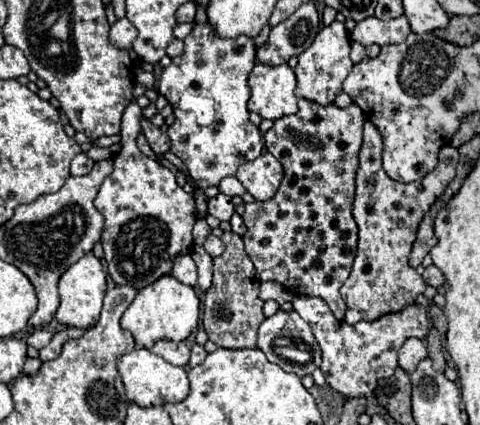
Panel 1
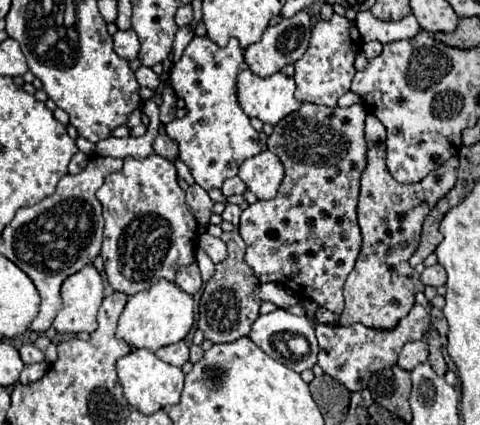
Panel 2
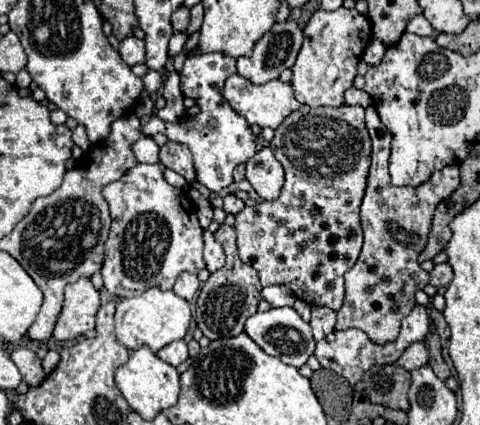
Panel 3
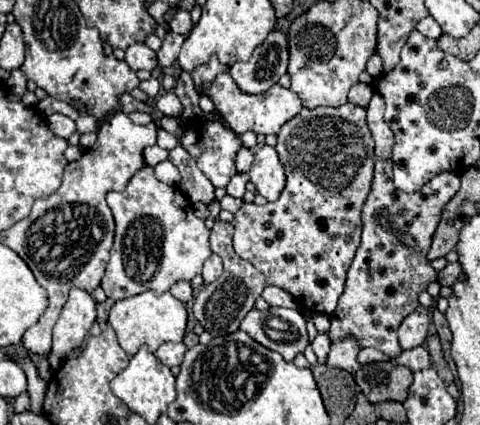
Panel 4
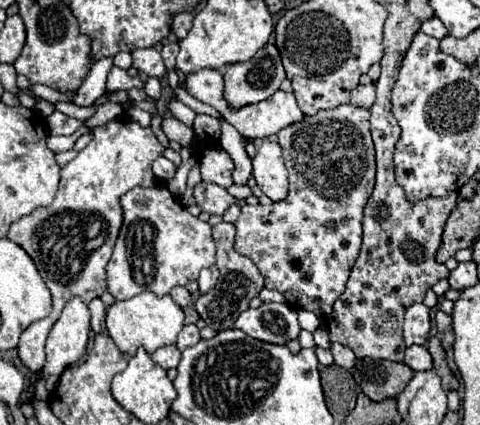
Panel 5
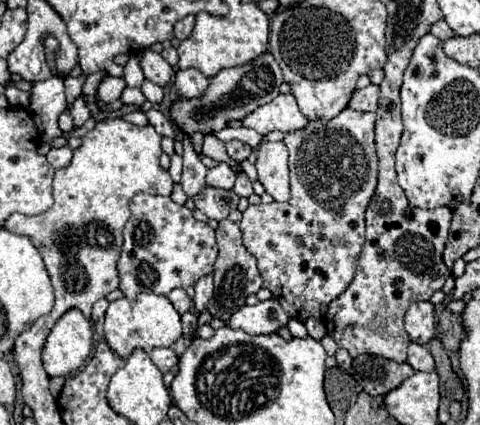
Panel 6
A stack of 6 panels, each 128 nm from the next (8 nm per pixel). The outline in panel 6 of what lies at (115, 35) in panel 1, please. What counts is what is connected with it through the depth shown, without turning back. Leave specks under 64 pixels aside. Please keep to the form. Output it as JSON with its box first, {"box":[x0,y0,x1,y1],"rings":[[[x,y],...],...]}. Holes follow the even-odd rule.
{"box":[140,50,174,86],"rings":[[[152,50],[140,52],[140,66],[144,70],[144,76],[158,86],[166,86],[174,74],[172,66],[158,52]]]}

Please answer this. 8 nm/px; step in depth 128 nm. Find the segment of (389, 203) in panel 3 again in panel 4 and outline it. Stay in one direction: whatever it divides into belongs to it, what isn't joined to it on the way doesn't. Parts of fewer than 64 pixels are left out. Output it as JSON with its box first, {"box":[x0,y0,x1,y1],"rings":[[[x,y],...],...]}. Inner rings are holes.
{"box":[330,94,460,358],"rings":[[[374,94],[368,104],[368,126],[376,142],[374,154],[374,180],[368,200],[362,210],[362,244],[356,250],[356,258],[348,270],[346,288],[338,300],[336,312],[330,316],[332,330],[330,340],[356,338],[360,348],[376,348],[390,358],[398,358],[402,348],[396,338],[396,330],[404,316],[418,308],[418,294],[438,278],[438,272],[430,266],[426,254],[432,244],[432,236],[440,224],[444,206],[460,190],[460,176],[454,172],[442,172],[432,182],[424,184],[420,194],[406,194],[392,184],[392,146],[394,134],[384,122],[384,98]]]}

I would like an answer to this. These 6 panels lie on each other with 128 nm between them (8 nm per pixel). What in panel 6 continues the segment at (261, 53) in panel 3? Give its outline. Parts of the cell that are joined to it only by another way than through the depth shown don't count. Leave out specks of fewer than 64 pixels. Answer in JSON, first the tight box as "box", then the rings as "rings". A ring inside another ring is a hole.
{"box":[170,52,282,136],"rings":[[[270,52],[258,56],[256,60],[236,66],[236,68],[226,68],[218,72],[214,78],[210,78],[210,84],[206,92],[200,98],[180,98],[170,106],[170,118],[176,122],[182,134],[192,136],[194,132],[200,134],[212,134],[228,126],[232,120],[244,120],[250,112],[256,108],[268,104],[278,96],[278,88],[282,84],[282,72],[280,66],[276,64],[274,56]]]}

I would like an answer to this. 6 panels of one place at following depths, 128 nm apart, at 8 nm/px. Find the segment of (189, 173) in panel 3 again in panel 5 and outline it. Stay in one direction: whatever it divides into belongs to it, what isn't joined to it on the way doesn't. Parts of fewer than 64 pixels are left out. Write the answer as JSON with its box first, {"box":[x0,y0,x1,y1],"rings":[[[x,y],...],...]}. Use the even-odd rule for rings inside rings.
{"box":[194,184,238,214],"rings":[[[198,184],[194,188],[194,198],[198,208],[208,214],[224,214],[232,204],[238,202],[226,192],[226,188],[220,188],[216,184]]]}

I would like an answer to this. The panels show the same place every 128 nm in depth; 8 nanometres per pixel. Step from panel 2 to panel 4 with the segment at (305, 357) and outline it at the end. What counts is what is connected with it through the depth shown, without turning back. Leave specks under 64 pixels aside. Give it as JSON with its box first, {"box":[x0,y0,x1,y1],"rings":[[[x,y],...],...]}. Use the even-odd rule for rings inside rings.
{"box":[240,308,310,362],"rings":[[[268,308],[264,312],[250,310],[240,322],[240,330],[262,346],[280,352],[288,362],[310,344],[306,320],[292,308]]]}

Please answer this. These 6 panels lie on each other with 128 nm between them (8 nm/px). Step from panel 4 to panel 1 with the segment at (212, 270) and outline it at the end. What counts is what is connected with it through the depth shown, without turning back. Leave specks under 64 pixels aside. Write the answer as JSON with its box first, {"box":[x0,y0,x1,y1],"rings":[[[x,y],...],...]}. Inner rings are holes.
{"box":[204,234,224,258],"rings":[[[210,234],[210,236],[206,238],[206,242],[204,242],[204,248],[206,248],[206,252],[208,252],[212,258],[216,258],[216,256],[220,256],[220,254],[224,252],[224,242],[222,242],[220,238],[216,238],[214,234]]]}

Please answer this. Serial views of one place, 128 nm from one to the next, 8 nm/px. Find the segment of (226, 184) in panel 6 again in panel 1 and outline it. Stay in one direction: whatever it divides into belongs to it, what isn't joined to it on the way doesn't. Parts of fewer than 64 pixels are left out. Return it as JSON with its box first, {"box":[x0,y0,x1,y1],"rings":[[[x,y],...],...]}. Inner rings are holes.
{"box":[158,24,264,190],"rings":[[[196,24],[192,34],[184,40],[184,54],[178,58],[172,58],[172,64],[164,68],[158,92],[168,98],[168,102],[174,106],[174,124],[168,128],[168,136],[172,142],[170,152],[176,154],[186,166],[190,176],[196,180],[196,184],[204,190],[208,186],[218,186],[224,176],[234,176],[238,166],[254,160],[264,150],[262,132],[248,120],[248,100],[250,100],[250,88],[248,88],[248,72],[254,68],[254,42],[248,36],[240,36],[234,40],[218,38],[210,24]]]}

